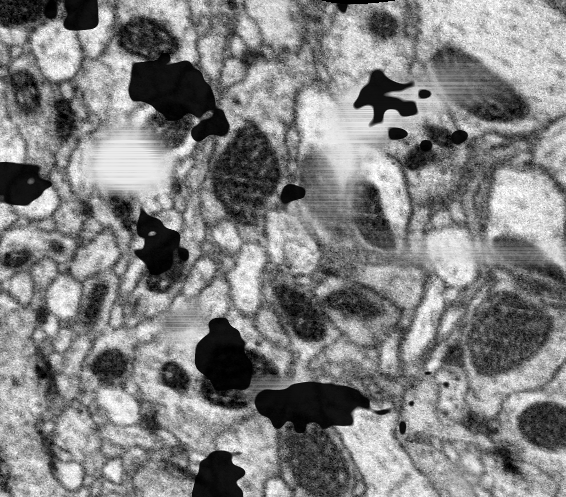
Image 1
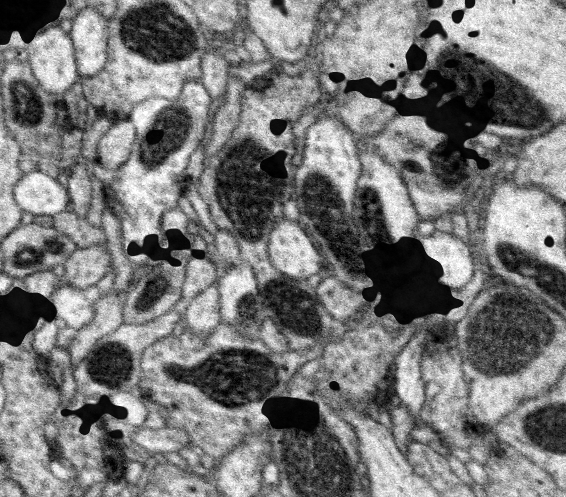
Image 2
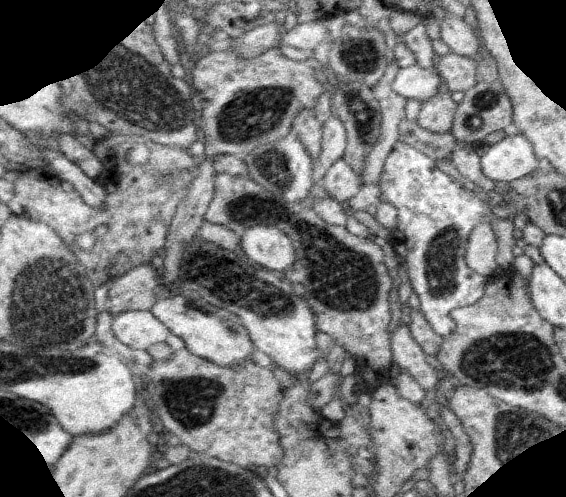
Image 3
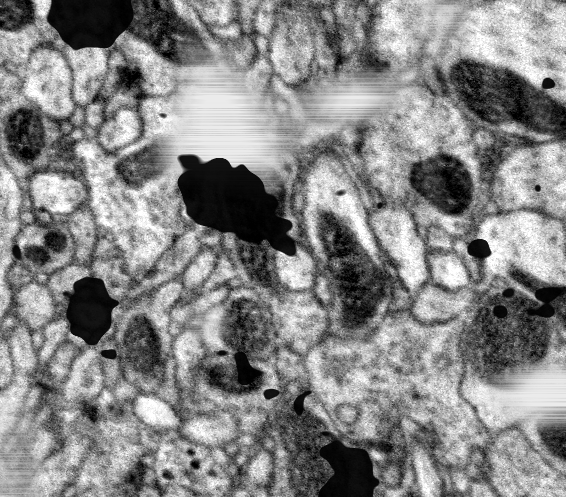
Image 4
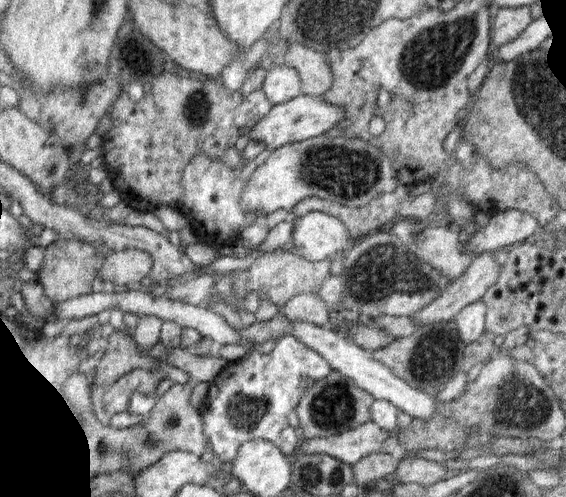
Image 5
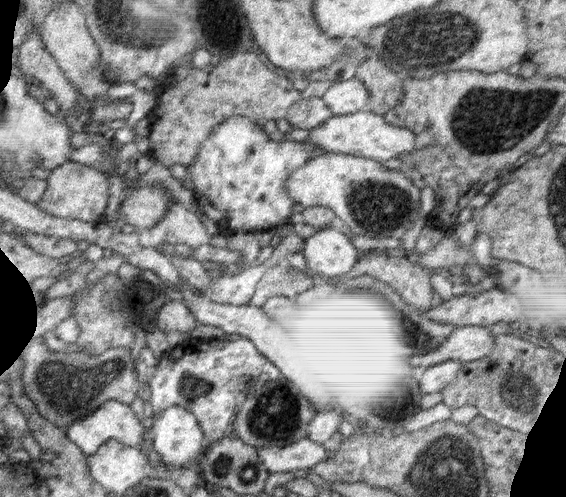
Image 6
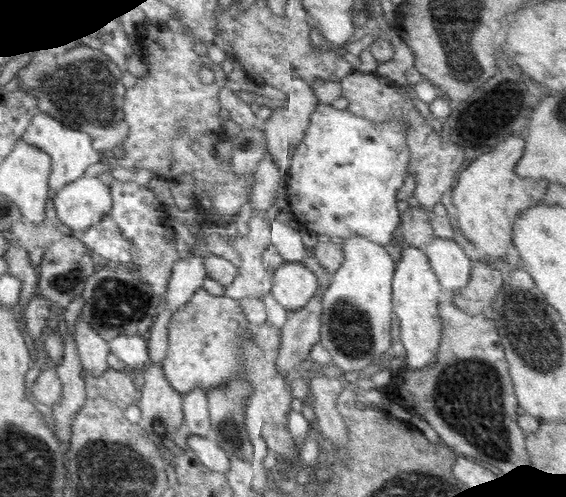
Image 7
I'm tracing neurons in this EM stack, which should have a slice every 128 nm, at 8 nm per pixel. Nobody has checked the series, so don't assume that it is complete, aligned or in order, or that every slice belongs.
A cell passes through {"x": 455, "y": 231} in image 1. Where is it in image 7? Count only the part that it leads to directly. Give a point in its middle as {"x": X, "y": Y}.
{"x": 453, "y": 267}

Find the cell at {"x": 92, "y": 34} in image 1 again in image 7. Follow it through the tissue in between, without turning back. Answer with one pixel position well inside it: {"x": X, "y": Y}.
{"x": 71, "y": 152}

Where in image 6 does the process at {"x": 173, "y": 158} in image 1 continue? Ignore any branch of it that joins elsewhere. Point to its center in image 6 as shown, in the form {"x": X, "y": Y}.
{"x": 203, "y": 375}

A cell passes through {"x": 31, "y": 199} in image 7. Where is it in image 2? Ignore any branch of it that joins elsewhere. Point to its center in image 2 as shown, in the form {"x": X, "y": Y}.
{"x": 51, "y": 52}

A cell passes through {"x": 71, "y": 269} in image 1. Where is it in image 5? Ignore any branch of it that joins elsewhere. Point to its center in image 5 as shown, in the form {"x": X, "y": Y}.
{"x": 375, "y": 465}

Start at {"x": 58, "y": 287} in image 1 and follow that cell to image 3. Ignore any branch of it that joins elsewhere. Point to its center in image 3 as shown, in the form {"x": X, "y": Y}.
{"x": 416, "y": 82}

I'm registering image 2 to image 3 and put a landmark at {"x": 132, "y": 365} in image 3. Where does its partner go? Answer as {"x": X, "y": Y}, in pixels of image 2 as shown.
{"x": 474, "y": 238}

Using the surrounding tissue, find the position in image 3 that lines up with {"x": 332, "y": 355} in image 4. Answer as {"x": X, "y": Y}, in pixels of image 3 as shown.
{"x": 182, "y": 188}

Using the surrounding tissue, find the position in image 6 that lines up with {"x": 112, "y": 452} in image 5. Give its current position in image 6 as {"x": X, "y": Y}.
{"x": 50, "y": 377}

